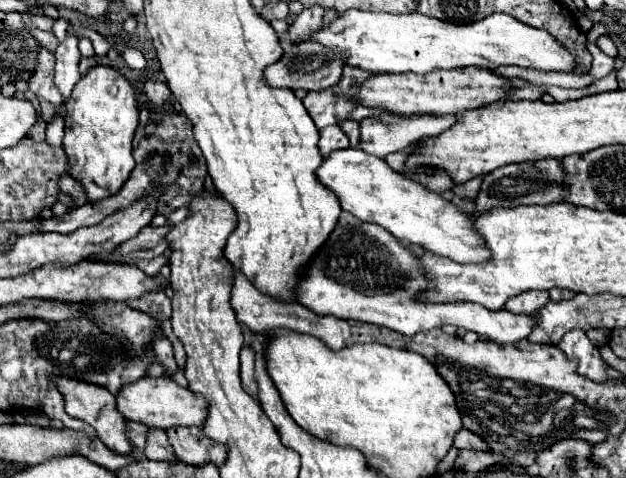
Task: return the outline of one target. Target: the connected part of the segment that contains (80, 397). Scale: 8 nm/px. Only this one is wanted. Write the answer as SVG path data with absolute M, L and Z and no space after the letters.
M54 379L54 385L58 387L58 391L62 391L64 397L64 407L66 413L70 417L82 419L88 425L92 425L96 429L96 435L100 437L100 441L110 447L116 453L128 455L132 453L132 445L124 435L124 425L126 419L118 413L116 409L116 397L110 395L110 391L106 391L106 387L94 387L92 383L82 383L82 381L74 381L74 379Z

